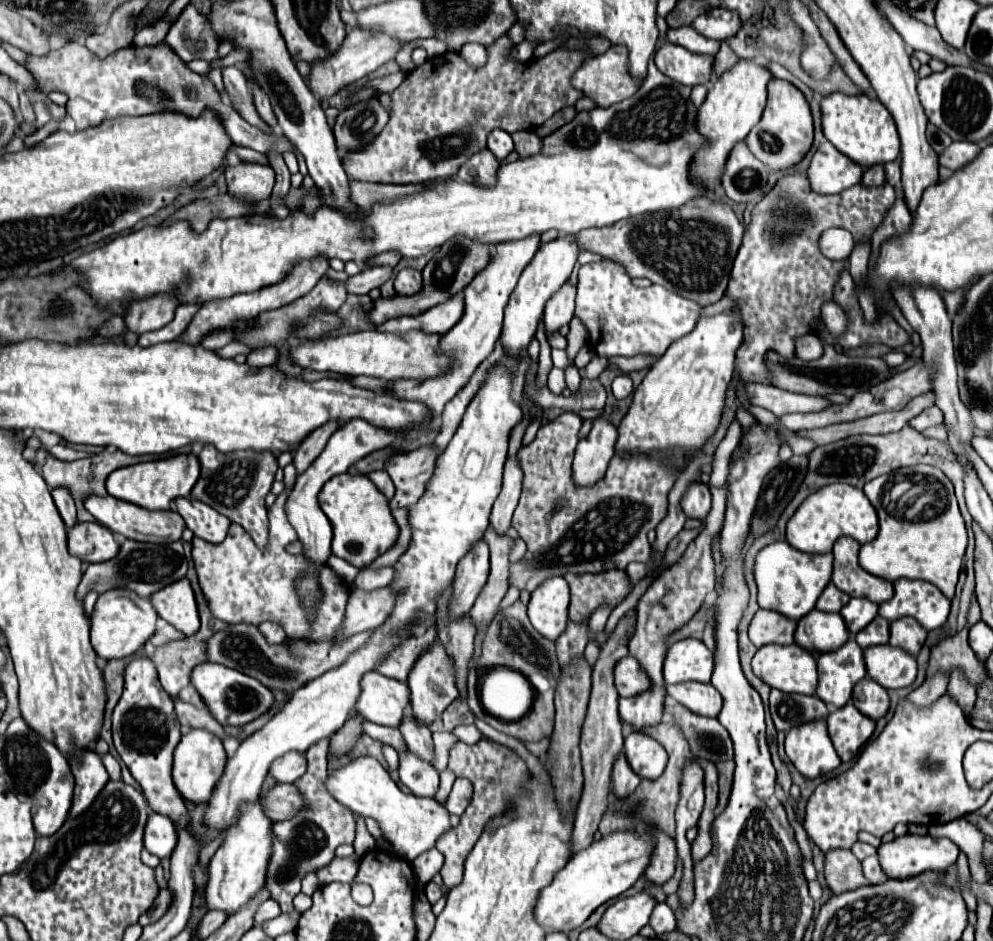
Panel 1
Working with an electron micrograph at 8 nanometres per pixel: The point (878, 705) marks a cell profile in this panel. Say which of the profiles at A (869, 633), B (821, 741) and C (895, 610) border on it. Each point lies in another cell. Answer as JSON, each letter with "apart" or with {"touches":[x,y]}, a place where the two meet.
{"A":"apart","B":"apart","C":"apart"}

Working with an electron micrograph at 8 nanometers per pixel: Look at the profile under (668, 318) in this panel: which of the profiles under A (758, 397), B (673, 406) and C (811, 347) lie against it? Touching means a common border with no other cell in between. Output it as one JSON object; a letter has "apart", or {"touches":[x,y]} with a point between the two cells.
{"A":"apart","B":{"touches":[679,338]},"C":"apart"}

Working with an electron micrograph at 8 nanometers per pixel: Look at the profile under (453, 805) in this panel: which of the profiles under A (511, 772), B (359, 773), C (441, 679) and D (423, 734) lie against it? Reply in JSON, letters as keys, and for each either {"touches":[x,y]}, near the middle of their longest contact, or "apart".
{"A":{"touches":[471,793]},"B":{"touches":[446,809]},"C":"apart","D":"apart"}

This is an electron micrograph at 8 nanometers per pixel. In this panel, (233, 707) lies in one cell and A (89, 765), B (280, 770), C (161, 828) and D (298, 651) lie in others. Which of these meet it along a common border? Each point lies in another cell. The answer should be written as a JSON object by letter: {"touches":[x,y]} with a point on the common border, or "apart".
{"A":"apart","B":"apart","C":"apart","D":{"touches":[241,672]}}

